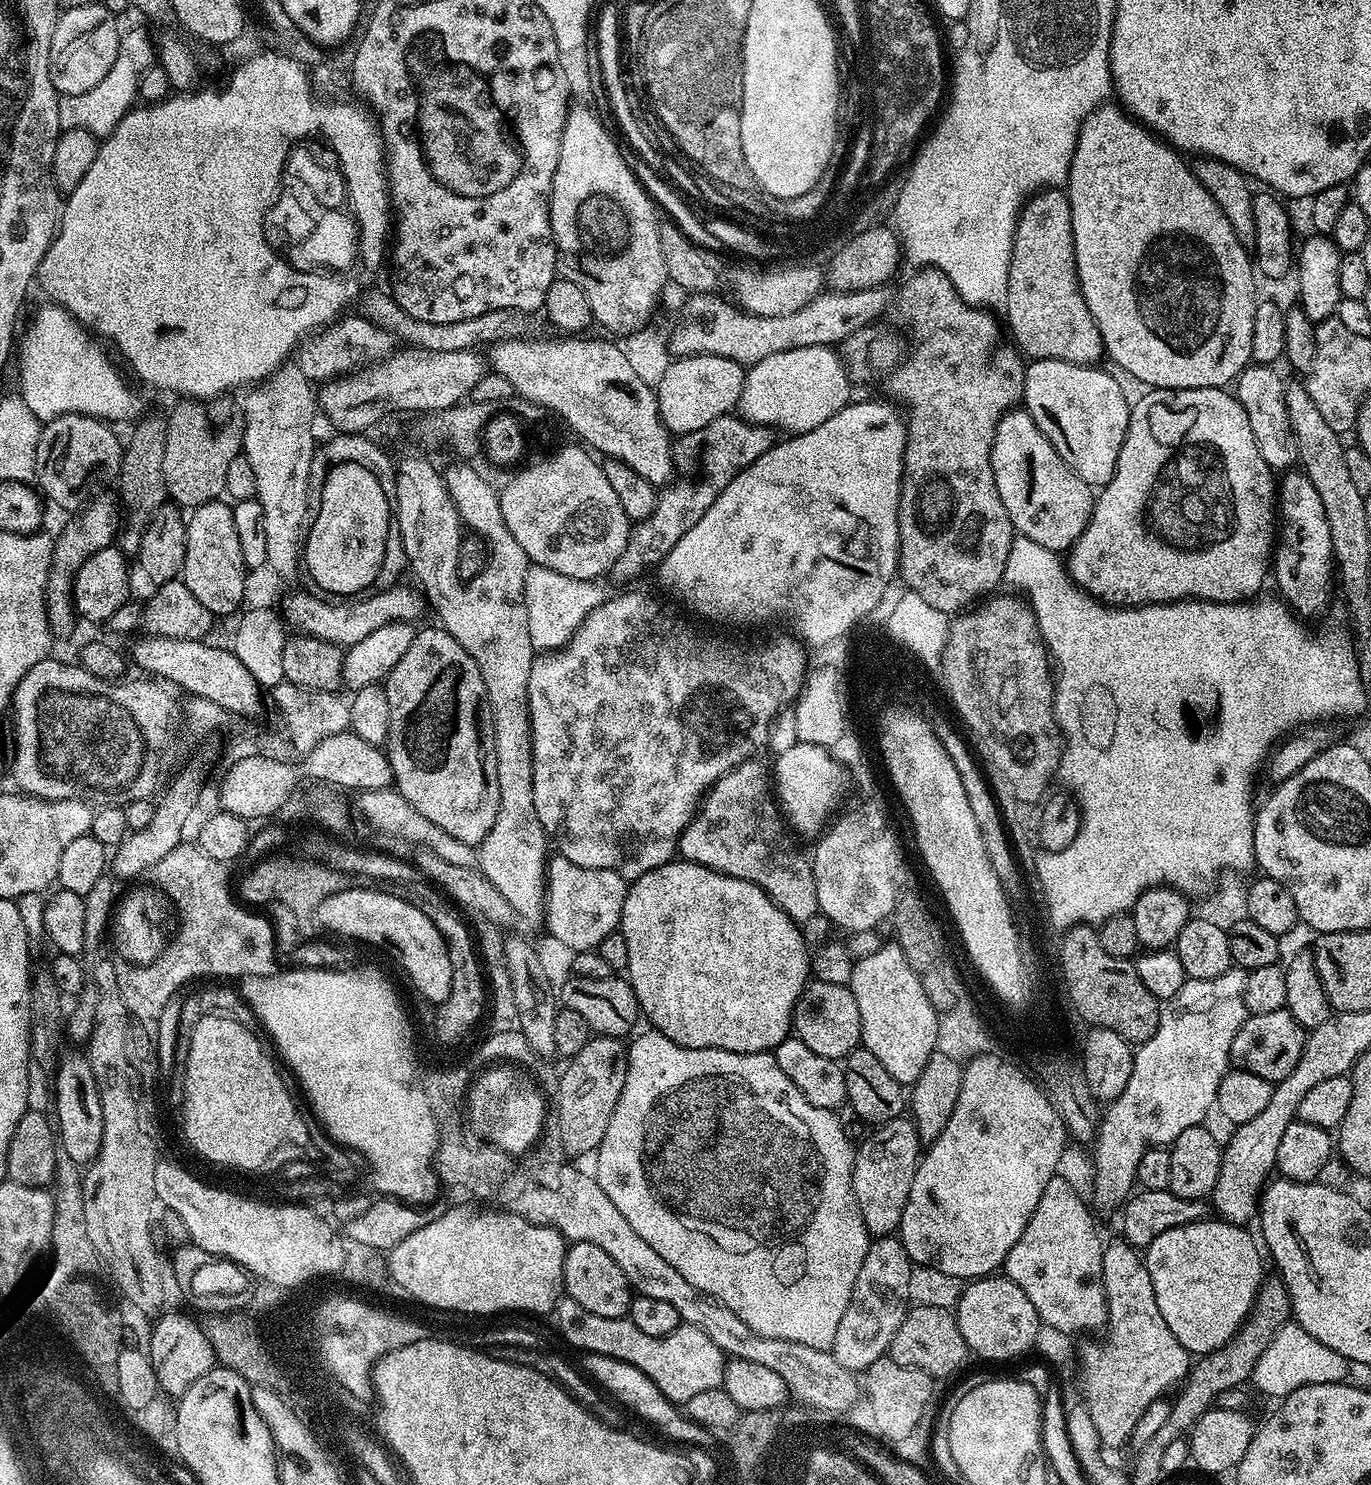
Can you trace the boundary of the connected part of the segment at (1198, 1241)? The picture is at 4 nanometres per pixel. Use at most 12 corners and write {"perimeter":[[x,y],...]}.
{"perimeter":[[1205,1218],[1143,1249],[1190,1354],[1226,1346],[1266,1273],[1261,1245]]}

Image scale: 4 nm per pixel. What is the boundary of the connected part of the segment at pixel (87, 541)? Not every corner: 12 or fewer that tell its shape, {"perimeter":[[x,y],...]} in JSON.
{"perimeter":[[93,499],[57,535],[47,580],[47,618],[68,635],[78,613],[75,574],[113,545],[117,503]]}

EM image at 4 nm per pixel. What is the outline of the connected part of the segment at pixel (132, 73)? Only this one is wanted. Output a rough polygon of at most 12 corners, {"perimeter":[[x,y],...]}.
{"perimeter":[[140,28],[120,37],[114,66],[86,94],[60,96],[61,129],[121,120],[137,103],[157,45]]}

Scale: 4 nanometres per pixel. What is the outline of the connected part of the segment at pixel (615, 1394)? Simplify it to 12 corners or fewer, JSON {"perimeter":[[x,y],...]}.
{"perimeter":[[593,1352],[583,1371],[613,1401],[684,1444],[711,1446],[638,1370]]}

